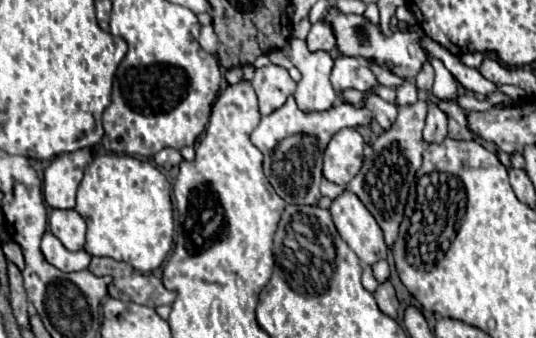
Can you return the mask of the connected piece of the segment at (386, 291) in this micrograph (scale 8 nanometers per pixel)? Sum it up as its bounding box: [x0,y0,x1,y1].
[374,280,398,318]

